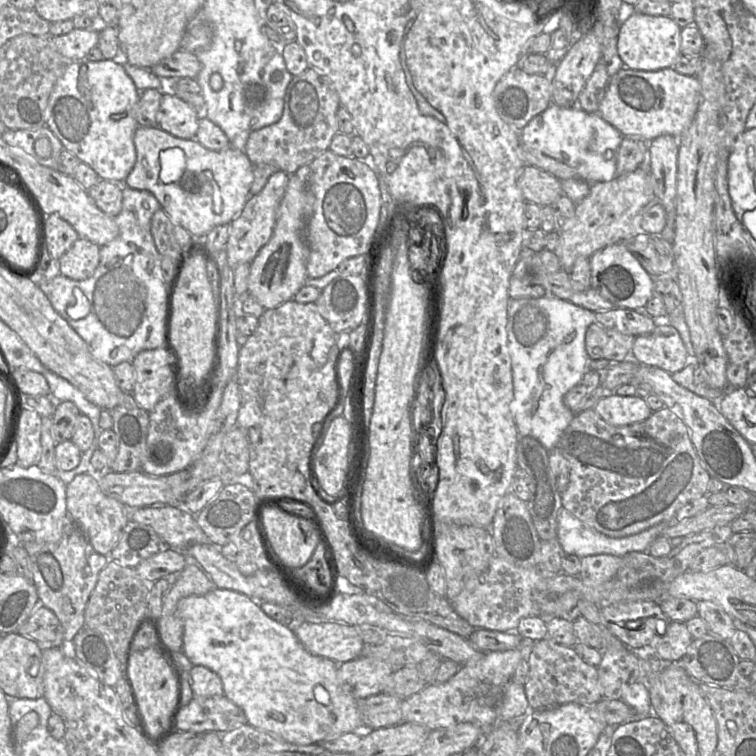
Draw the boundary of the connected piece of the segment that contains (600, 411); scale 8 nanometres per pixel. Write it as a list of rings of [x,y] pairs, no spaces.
[[[608,393],[593,407],[594,411],[613,426],[626,426],[646,420],[653,412],[639,396]]]

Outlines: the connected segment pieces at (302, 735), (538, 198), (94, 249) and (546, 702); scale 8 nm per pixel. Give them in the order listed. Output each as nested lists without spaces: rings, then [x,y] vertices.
[[[214,588],[203,595],[191,595],[180,599],[177,604],[177,616],[183,624],[183,653],[194,666],[207,667],[219,675],[223,684],[223,695],[244,711],[249,725],[296,745],[310,745],[330,740],[344,733],[352,732],[363,725],[359,712],[359,701],[344,691],[338,683],[337,668],[339,664],[308,652],[292,630],[271,619],[261,610],[258,601],[233,590]]]
[[[529,164],[520,171],[517,185],[526,202],[539,206],[549,206],[563,194],[560,179]]]
[[[78,238],[55,263],[54,271],[73,280],[88,279],[99,265],[99,253],[99,245],[90,240]]]
[[[547,636],[527,648],[526,659],[529,673],[524,688],[533,710],[554,708],[567,703],[595,705],[603,699],[597,667],[585,663],[574,647],[558,644]]]

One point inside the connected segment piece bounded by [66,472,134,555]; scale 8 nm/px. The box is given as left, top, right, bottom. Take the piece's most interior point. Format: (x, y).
(101, 518)

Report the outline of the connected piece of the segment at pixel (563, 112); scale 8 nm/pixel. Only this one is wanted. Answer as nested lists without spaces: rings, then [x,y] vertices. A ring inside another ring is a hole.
[[[553,102],[520,131],[522,146],[570,166],[576,170],[578,178],[590,184],[609,182],[617,176],[618,149],[623,138],[624,136],[598,113],[588,113],[579,107],[562,107]],[[607,150],[614,151],[610,160],[604,159]]]

